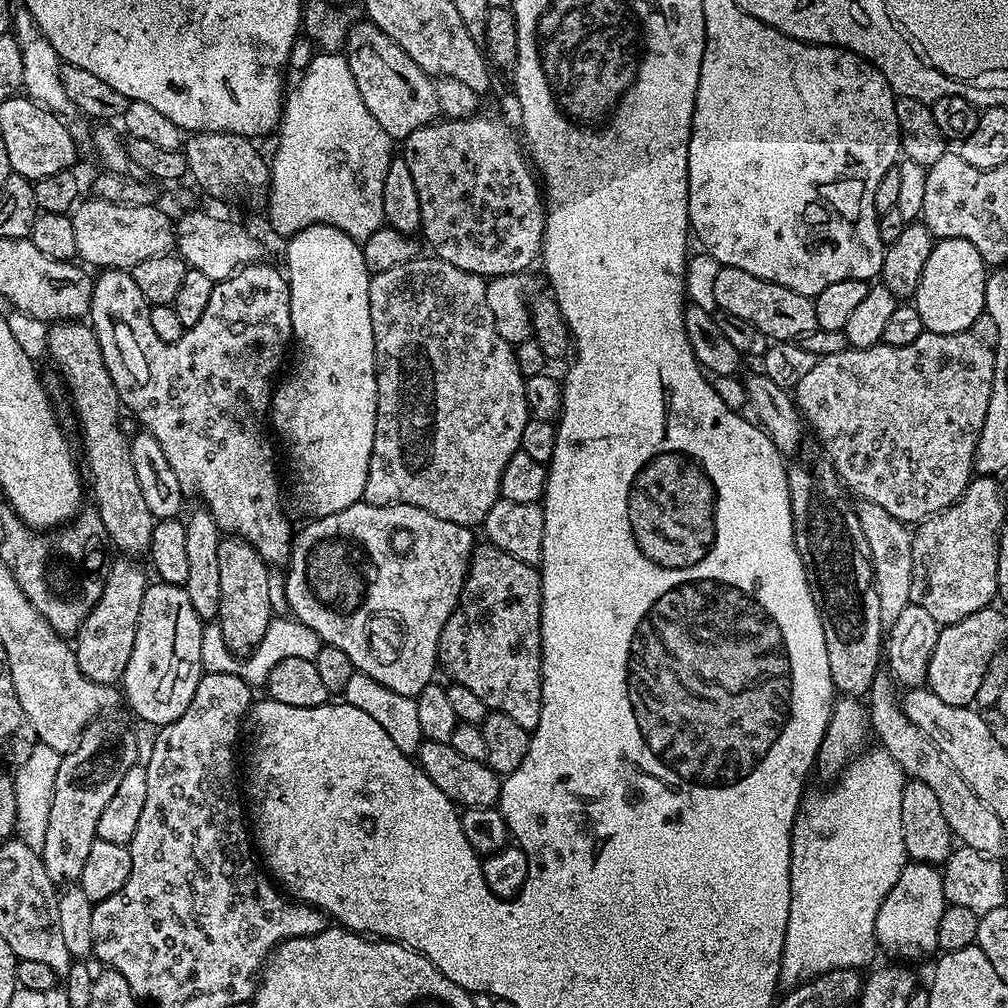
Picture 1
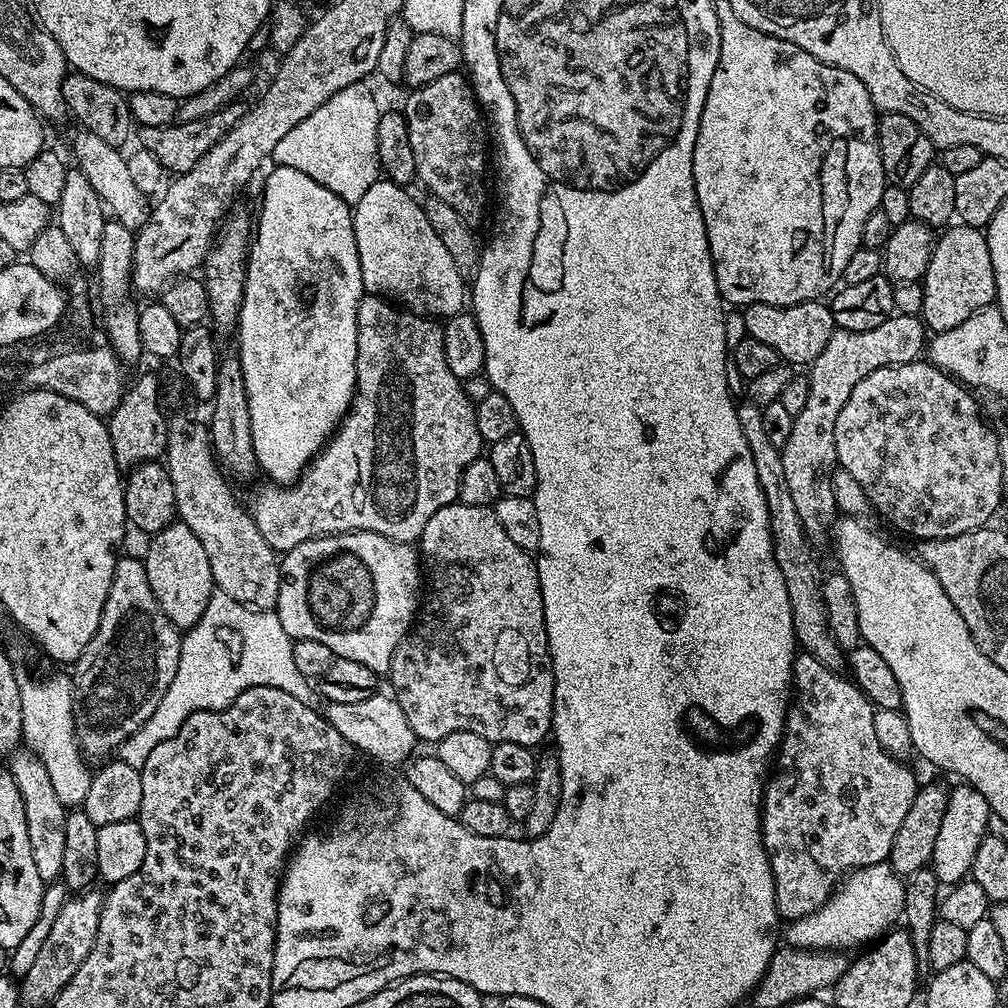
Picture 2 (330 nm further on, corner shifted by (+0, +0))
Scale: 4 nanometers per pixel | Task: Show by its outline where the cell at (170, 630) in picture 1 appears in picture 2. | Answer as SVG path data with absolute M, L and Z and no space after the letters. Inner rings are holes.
M173 522L161 532L151 537L148 549L142 553L148 585L164 617L177 630L187 630L195 626L210 602L214 585L210 574L210 558L198 542L198 534L183 522Z

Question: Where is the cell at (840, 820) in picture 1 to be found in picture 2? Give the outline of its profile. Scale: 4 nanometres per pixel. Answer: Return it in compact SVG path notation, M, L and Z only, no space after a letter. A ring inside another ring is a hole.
M888 862L849 871L846 879L848 881L840 889L837 887L820 908L787 925L789 945L798 948L815 945L825 950L856 948L881 939L895 925L892 923L901 919L905 881Z

